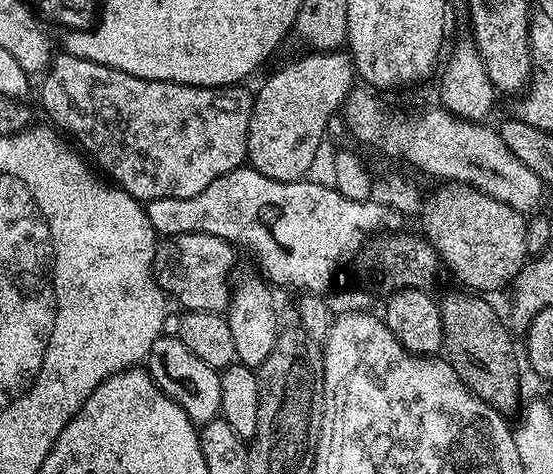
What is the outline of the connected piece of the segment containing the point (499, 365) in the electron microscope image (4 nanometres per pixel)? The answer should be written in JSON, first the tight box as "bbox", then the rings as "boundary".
{"bbox":[439,290,521,415],"boundary":[[[456,290],[439,301],[446,360],[476,398],[490,408],[509,415],[521,403],[519,363],[511,335],[505,330],[494,307],[487,302],[490,300],[475,293]]]}

